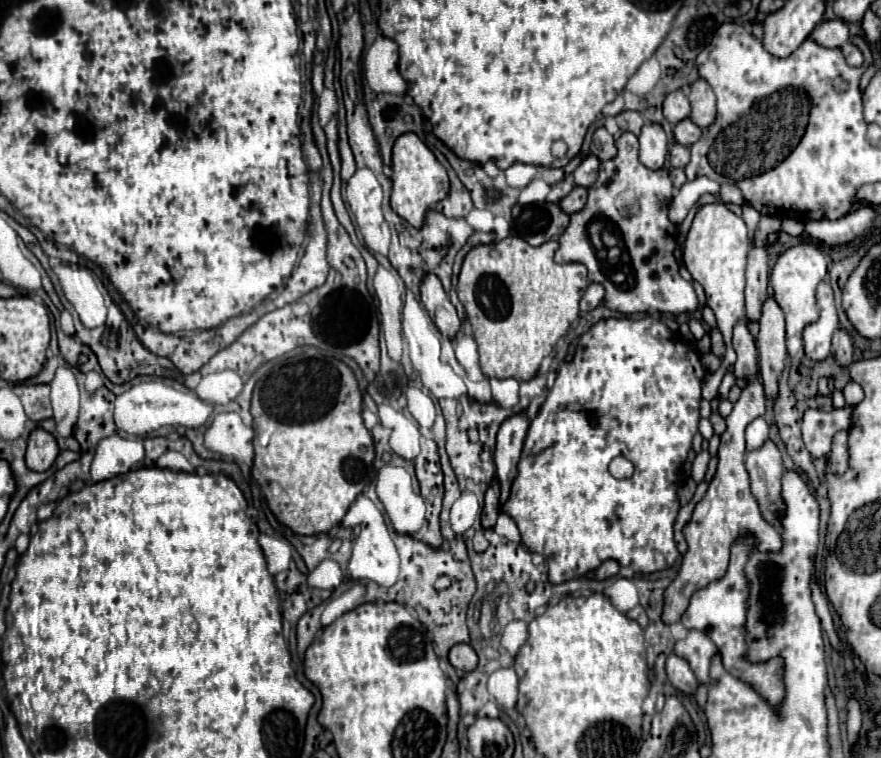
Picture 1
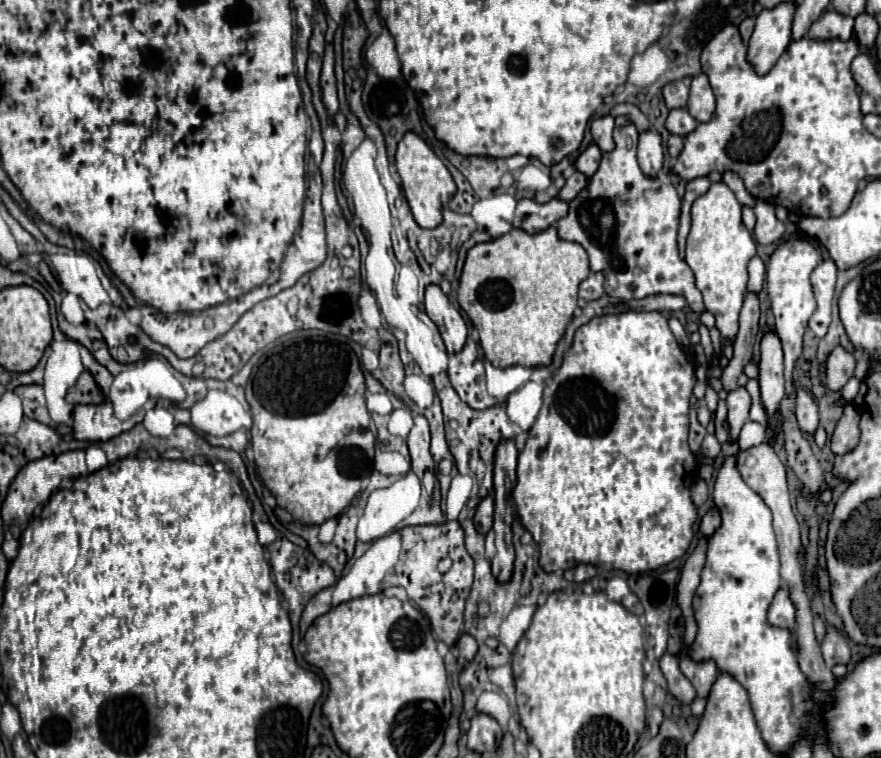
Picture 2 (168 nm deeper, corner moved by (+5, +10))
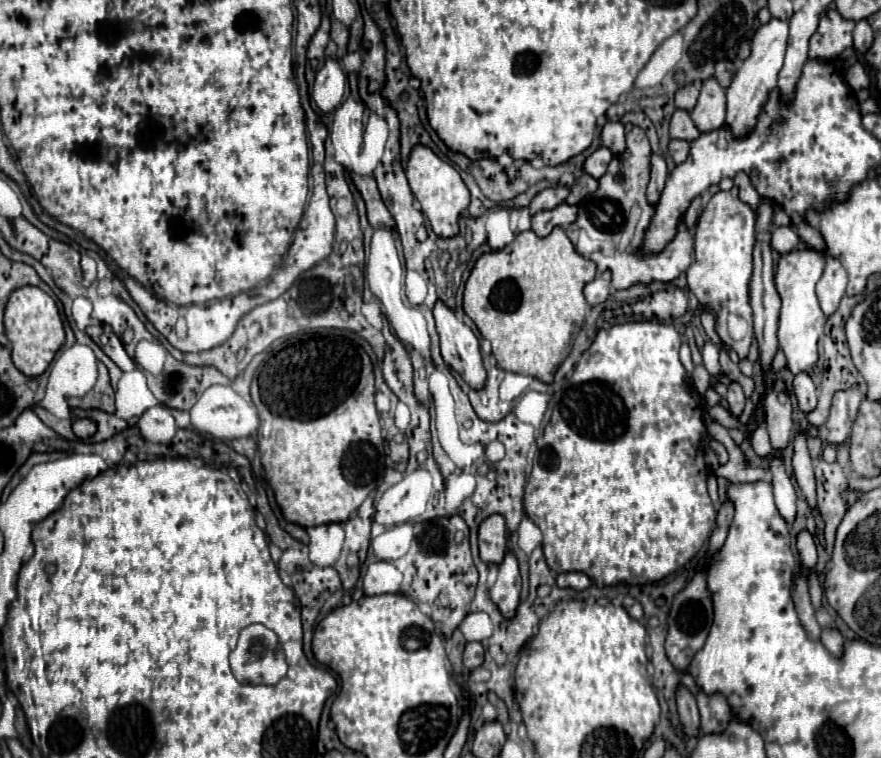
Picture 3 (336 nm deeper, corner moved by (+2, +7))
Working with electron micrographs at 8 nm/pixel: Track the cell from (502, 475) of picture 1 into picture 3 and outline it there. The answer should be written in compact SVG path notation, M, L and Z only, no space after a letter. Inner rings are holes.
M507 552L503 564L499 564L497 582L489 592L499 612L505 618L513 618L521 598L521 574L519 574L519 564L513 552Z

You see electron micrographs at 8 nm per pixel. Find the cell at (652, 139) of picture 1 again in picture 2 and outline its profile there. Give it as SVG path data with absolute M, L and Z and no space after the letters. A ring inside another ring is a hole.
M654 129L640 133L638 163L644 175L656 175L662 169L662 137Z

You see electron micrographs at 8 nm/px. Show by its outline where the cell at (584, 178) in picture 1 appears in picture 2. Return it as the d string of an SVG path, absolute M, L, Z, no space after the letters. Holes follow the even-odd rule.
M592 143L578 159L576 159L576 169L582 171L586 177L590 177L592 173L596 173L598 165L600 165L600 157L602 157L602 151Z

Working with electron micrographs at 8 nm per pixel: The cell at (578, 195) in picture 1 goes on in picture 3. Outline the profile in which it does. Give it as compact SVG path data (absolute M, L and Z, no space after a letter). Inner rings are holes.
M583 174L571 188L569 192L569 198L567 198L567 204L579 204L587 194L593 194L597 190L599 182L595 178L591 178L589 174Z

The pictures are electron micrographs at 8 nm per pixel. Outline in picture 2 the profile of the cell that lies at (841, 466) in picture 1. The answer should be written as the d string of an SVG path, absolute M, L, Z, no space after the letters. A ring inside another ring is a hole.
M846 405L840 421L836 423L832 439L830 439L830 449L834 455L836 453L844 455L856 447L858 437L860 437L858 421L860 421L860 415L856 413L856 409L852 405Z

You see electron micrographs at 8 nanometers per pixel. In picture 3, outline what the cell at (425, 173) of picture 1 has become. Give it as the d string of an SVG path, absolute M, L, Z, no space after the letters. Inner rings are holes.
M415 146L407 164L407 180L413 190L413 196L423 208L425 218L431 222L431 228L441 238L453 238L459 234L459 216L469 206L469 190L461 178L461 174L447 162L443 162L439 156L433 154L433 150L425 146Z

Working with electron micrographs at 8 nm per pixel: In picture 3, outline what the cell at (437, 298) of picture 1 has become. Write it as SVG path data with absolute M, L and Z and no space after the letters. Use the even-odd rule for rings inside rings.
M443 302L435 304L435 322L439 348L445 364L449 364L475 390L481 390L487 380L479 340L463 320L459 320Z

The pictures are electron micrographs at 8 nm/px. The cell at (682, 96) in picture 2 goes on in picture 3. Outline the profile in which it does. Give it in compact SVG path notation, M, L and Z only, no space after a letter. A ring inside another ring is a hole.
M685 84L675 94L675 106L683 110L693 110L697 104L697 98L699 98L699 90L693 84Z

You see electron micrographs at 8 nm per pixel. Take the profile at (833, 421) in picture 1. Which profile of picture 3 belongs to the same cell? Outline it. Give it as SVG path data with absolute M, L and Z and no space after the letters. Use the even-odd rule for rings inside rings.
M801 372L793 378L793 392L797 396L797 402L799 402L799 408L803 412L809 412L817 406L817 392L815 392L815 384L813 380L809 378L807 372Z

